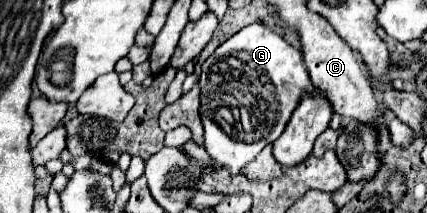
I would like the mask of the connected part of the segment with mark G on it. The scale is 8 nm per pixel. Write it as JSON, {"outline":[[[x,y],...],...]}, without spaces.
{"outline":[[[261,22],[245,26],[243,30],[233,34],[203,62],[199,86],[201,120],[205,128],[203,148],[215,164],[227,166],[231,174],[239,174],[239,170],[247,162],[251,162],[267,144],[273,144],[283,134],[295,106],[301,102],[303,92],[313,92],[313,84],[303,64],[301,50],[287,44],[279,34],[275,34]]]}

